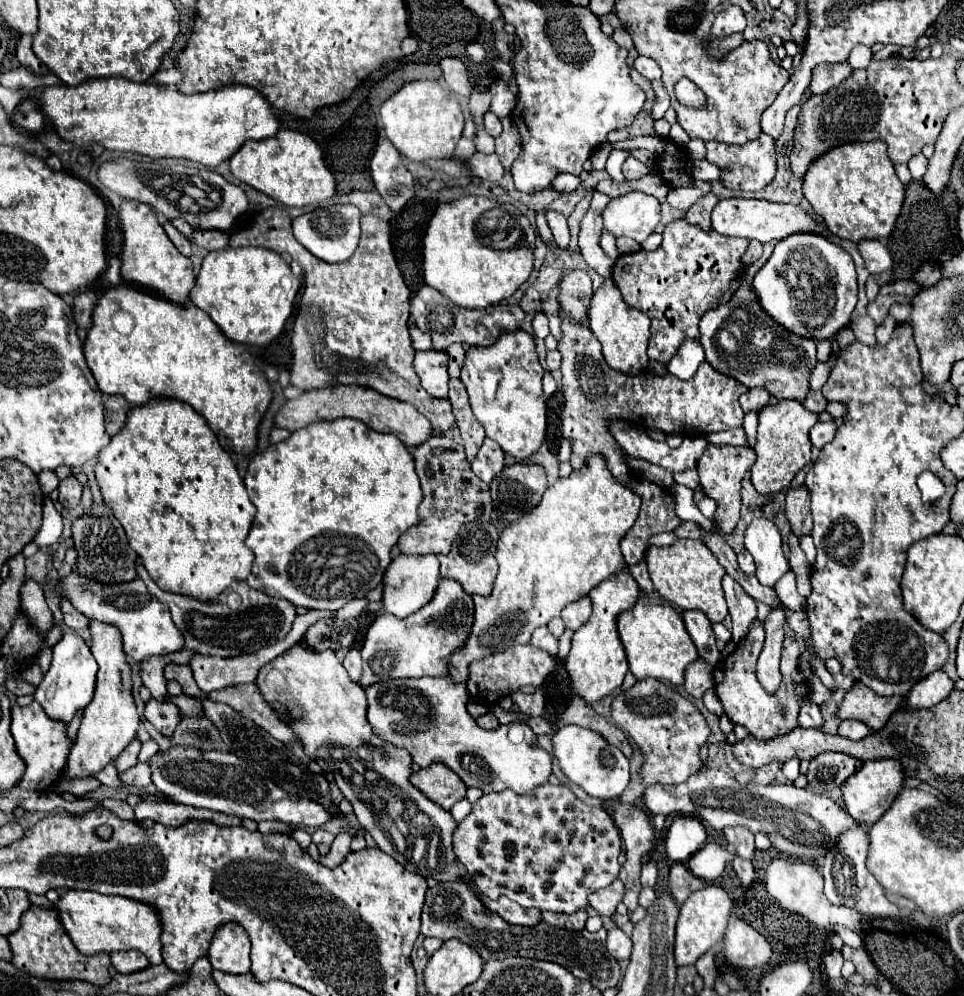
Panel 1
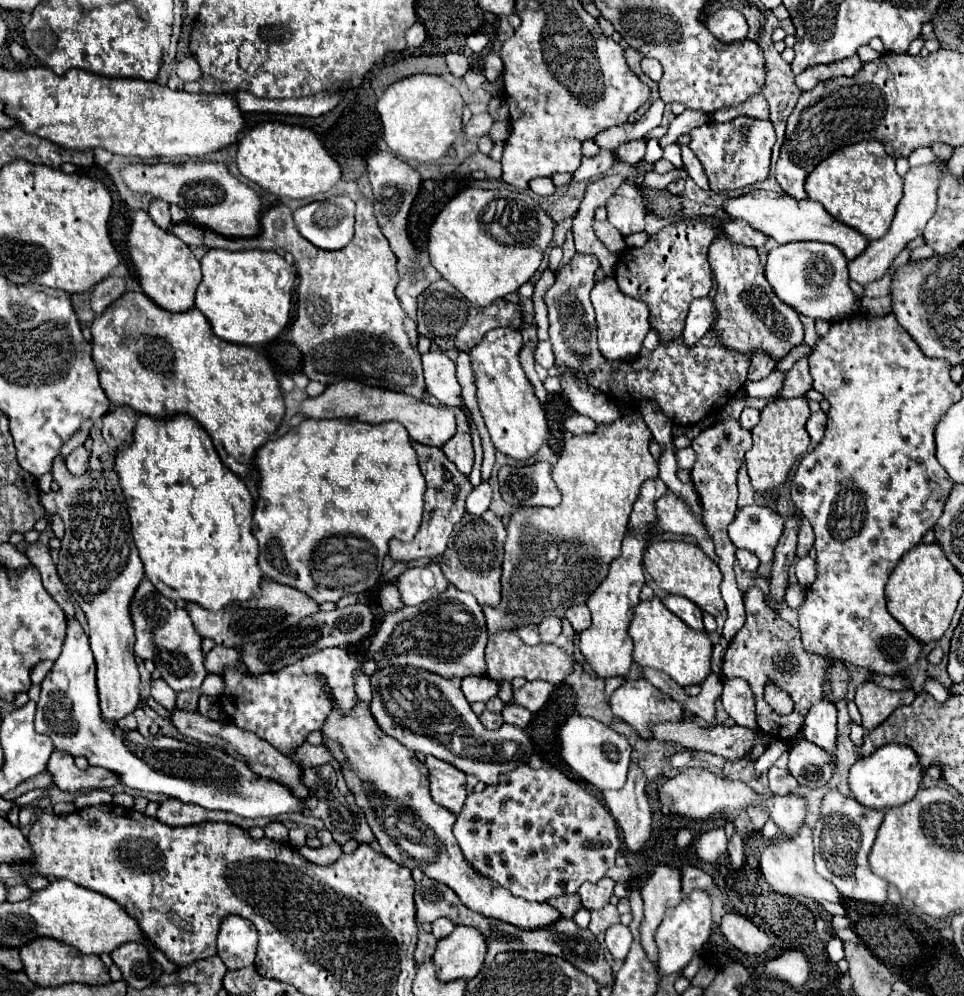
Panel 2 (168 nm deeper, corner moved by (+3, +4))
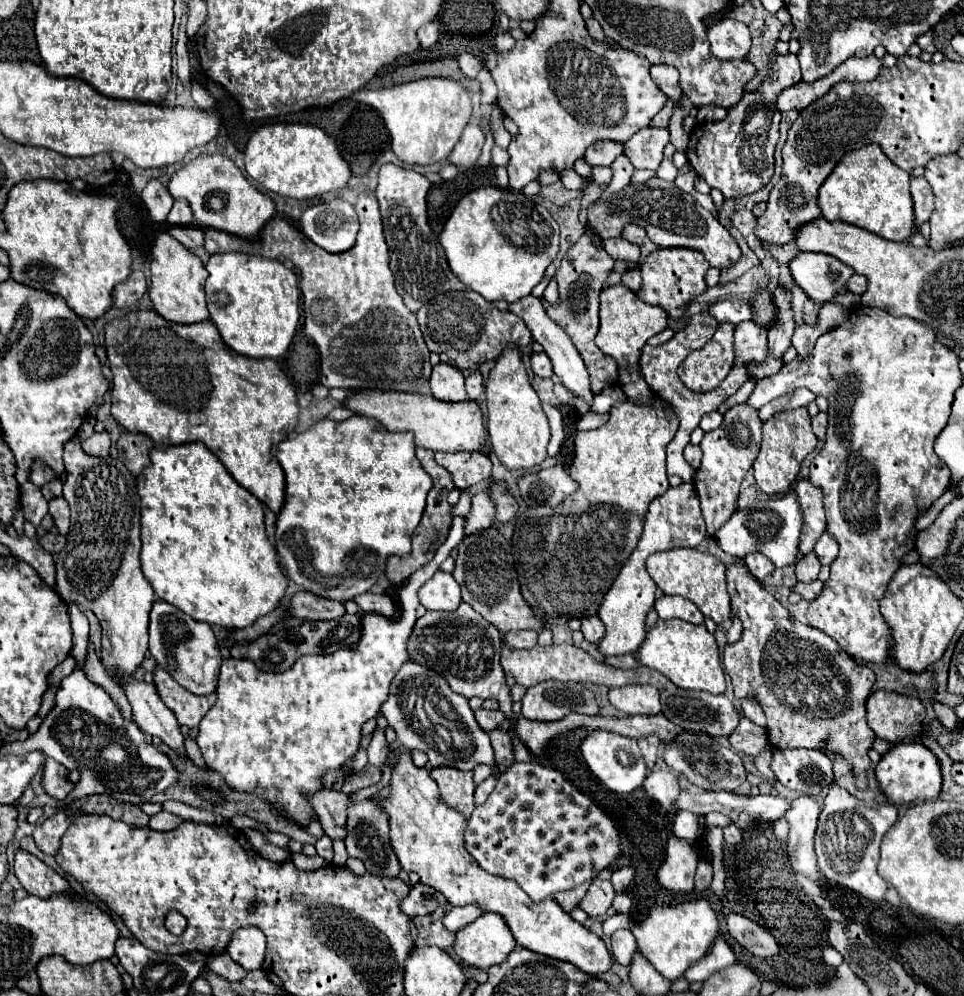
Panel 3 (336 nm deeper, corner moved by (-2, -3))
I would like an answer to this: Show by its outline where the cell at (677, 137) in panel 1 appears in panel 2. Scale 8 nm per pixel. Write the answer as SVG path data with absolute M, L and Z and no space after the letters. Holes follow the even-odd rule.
M680 145L680 148L682 151L683 167L686 169L689 176L700 188L709 189L708 178L698 158L696 158L688 145Z

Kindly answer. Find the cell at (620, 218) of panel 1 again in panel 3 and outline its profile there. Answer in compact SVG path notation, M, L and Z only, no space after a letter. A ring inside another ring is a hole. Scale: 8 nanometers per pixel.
M629 223L629 225L625 225L623 227L623 239L627 239L627 241L631 241L631 243L635 243L635 245L641 245L643 243L643 239L645 239L645 229L643 227L639 227L639 225L633 225L633 223Z

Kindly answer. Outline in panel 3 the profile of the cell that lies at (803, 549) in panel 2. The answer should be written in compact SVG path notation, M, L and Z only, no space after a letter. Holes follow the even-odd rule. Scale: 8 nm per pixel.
M815 553L803 555L803 557L797 561L797 569L795 569L797 581L803 581L803 583L815 581L819 569L821 569L821 563L819 563L819 559L817 559Z

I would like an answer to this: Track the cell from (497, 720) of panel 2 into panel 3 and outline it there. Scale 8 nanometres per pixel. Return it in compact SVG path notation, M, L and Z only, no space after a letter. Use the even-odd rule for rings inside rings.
M497 727L497 729L493 729L491 733L489 733L489 737L491 737L491 745L493 745L493 749L495 749L495 759L497 759L497 763L501 765L505 765L505 769L509 767L509 761L513 761L511 759L511 751L513 751L513 745L511 745L511 737L509 737L509 731L505 731L505 729L501 729L501 727Z

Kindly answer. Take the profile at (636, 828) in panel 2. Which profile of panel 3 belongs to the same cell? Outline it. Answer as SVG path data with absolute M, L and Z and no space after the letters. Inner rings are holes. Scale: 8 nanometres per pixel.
M647 735L647 737L639 739L639 747L641 747L641 753L643 753L643 757L645 757L647 775L651 775L651 771L653 771L653 767L655 767L655 759L657 759L659 737L657 737L657 735Z

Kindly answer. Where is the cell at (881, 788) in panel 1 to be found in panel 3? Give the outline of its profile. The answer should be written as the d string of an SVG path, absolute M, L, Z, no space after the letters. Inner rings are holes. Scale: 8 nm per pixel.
M901 741L893 745L875 767L875 777L881 793L889 797L891 803L913 803L917 799L935 799L941 789L939 761L923 743L915 741Z

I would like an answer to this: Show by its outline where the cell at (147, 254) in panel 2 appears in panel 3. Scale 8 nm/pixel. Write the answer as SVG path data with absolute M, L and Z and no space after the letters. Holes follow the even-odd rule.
M169 233L155 235L153 247L151 247L151 287L149 297L153 303L153 309L173 323L199 323L209 319L209 311L205 305L205 279L207 269L201 263L201 259L191 253L187 247L181 247Z

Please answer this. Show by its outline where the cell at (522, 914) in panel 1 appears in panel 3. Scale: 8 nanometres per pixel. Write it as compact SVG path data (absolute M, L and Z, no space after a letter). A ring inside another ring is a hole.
M387 749L387 763L391 765L389 795L381 799L381 809L389 817L389 839L393 851L407 873L417 873L421 881L441 891L451 905L477 903L483 913L497 913L505 919L515 941L535 953L553 959L569 961L585 973L605 973L611 967L611 955L603 939L587 931L581 923L569 917L555 899L533 903L513 881L485 873L463 845L463 831L467 821L459 811L449 809L439 795L437 783L425 767L417 767L407 751Z

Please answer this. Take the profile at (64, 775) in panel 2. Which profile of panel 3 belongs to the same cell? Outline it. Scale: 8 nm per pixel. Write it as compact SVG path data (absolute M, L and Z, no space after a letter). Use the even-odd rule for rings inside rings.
M47 759L45 761L45 769L43 769L43 787L45 787L45 791L51 795L51 797L55 797L55 799L67 799L69 797L69 793L73 791L73 787L75 787L75 783L71 783L69 779L67 779L67 769L61 765L61 763L57 763L55 759Z

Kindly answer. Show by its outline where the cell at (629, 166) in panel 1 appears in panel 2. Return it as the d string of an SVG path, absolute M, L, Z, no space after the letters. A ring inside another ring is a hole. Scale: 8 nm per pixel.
M640 138L640 140L632 140L628 144L622 144L618 150L616 150L618 158L622 158L626 164L636 164L642 160L642 156L646 154L646 138Z

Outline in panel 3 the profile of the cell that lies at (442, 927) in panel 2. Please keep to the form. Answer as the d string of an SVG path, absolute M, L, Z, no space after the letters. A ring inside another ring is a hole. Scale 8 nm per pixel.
M465 905L465 907L453 907L451 911L445 913L443 917L443 925L447 931L457 933L461 927L465 927L467 923L475 921L481 915L481 909L477 905Z

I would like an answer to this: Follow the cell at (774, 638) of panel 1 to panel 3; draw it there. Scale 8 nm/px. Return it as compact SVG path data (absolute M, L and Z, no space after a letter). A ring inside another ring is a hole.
M803 479L797 483L797 503L803 513L803 529L801 529L801 543L799 553L807 555L813 551L817 539L825 531L825 511L821 503L821 491L809 483L809 479Z

